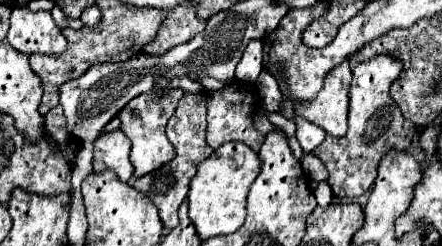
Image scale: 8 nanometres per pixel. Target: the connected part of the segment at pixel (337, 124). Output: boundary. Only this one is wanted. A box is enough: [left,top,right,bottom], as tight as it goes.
[293,63,351,137]

